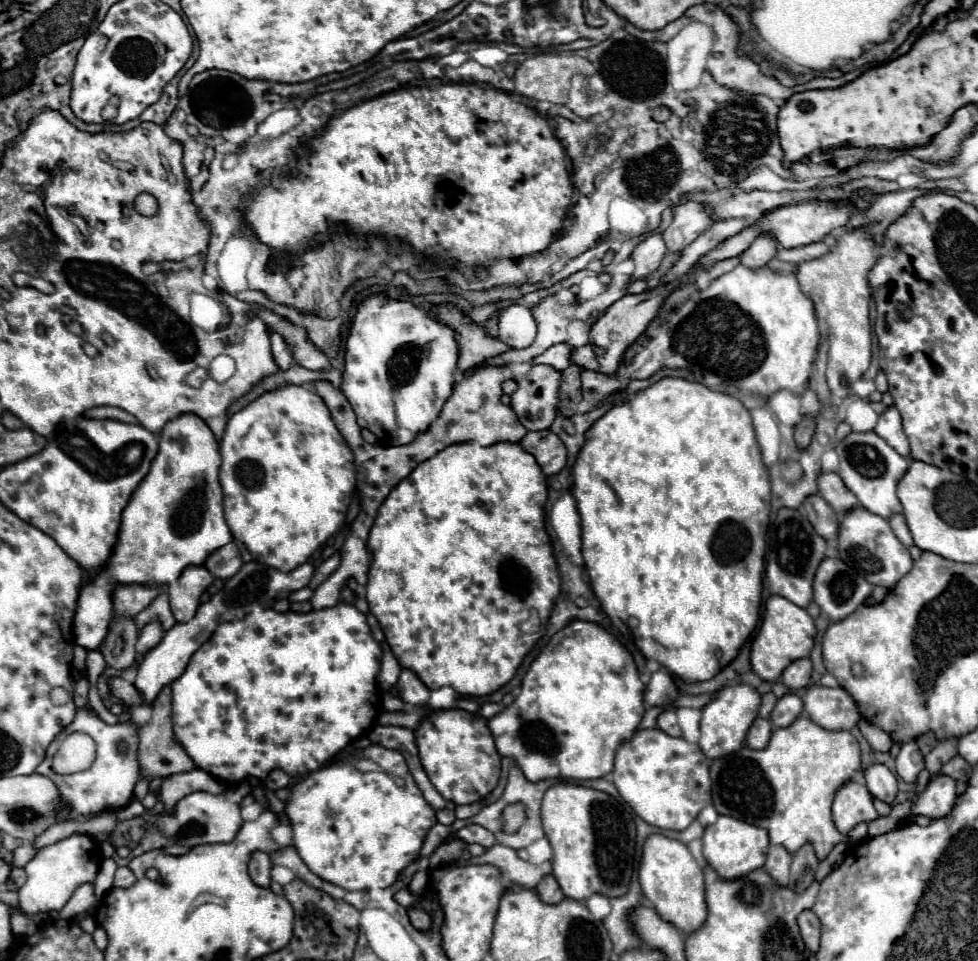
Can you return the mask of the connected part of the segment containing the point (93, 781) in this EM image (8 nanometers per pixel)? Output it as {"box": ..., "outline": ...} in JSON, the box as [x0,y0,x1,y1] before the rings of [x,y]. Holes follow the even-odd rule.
{"box":[38,709,138,819],"outline":[[[78,709],[76,719],[50,743],[48,751],[46,751],[46,759],[42,761],[42,765],[38,765],[38,773],[46,775],[48,779],[52,779],[56,783],[56,787],[60,789],[62,799],[66,799],[72,805],[70,811],[70,819],[78,817],[78,815],[88,815],[88,813],[96,813],[104,807],[124,807],[132,801],[132,789],[138,783],[138,761],[136,761],[136,749],[138,749],[138,737],[136,737],[136,727],[134,725],[126,725],[126,723],[116,723],[116,725],[106,725],[96,713],[92,713],[90,709]],[[80,731],[90,735],[96,741],[96,761],[92,763],[90,769],[82,771],[82,773],[72,773],[72,775],[58,775],[52,771],[52,757],[58,751],[60,743],[66,739],[66,735]],[[124,745],[126,753],[120,753],[118,747]]]}

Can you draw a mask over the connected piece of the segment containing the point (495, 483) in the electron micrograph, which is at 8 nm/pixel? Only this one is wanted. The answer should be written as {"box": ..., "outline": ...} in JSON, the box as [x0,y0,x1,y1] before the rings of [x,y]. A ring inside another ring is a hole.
{"box":[366,443,560,697],"outline":[[[466,443],[466,445],[450,445],[444,451],[440,451],[436,457],[420,463],[406,479],[402,479],[392,493],[386,497],[382,507],[378,509],[378,517],[374,521],[374,527],[368,537],[368,549],[374,551],[374,559],[368,571],[368,583],[366,583],[366,601],[370,605],[370,613],[378,619],[382,625],[382,631],[386,635],[386,641],[396,655],[402,669],[410,669],[420,677],[420,681],[430,689],[440,687],[452,687],[460,695],[470,697],[484,697],[494,691],[498,691],[502,685],[506,685],[516,669],[520,667],[524,655],[534,647],[534,643],[544,635],[544,625],[548,619],[548,613],[560,593],[560,579],[556,575],[556,561],[552,557],[552,545],[550,537],[544,527],[544,503],[546,503],[546,475],[534,461],[530,453],[526,453],[518,443],[496,443],[490,447],[480,447],[478,443]],[[530,609],[538,611],[540,617],[540,629],[538,633],[526,635],[518,629],[520,621],[528,619]]]}

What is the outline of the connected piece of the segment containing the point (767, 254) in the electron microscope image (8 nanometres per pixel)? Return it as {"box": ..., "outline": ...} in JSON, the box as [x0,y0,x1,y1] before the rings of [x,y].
{"box":[738,235,778,269],"outline":[[[760,235],[748,251],[744,251],[738,259],[740,265],[746,265],[748,269],[760,269],[764,265],[768,265],[768,261],[776,255],[778,243],[770,237],[770,235]]]}

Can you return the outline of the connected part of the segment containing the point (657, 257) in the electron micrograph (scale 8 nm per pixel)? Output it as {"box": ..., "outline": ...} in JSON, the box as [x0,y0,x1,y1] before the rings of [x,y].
{"box":[632,235,666,279],"outline":[[[650,235],[644,241],[638,243],[638,247],[632,253],[634,259],[634,279],[646,279],[650,273],[654,273],[660,267],[662,257],[666,255],[666,245],[662,241],[662,235]]]}

